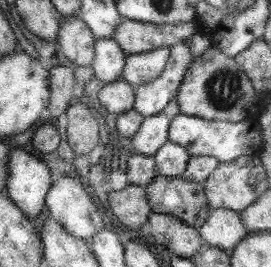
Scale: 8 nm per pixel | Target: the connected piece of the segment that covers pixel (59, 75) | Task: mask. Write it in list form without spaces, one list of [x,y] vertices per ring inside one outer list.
[[[56,65],[50,68],[48,76],[51,81],[51,102],[47,109],[53,121],[60,114],[64,114],[73,101],[75,84],[72,71],[68,67]]]

